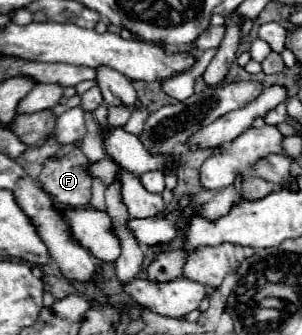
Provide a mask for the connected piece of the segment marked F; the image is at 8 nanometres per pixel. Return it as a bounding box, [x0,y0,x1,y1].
[39,147,91,207]

